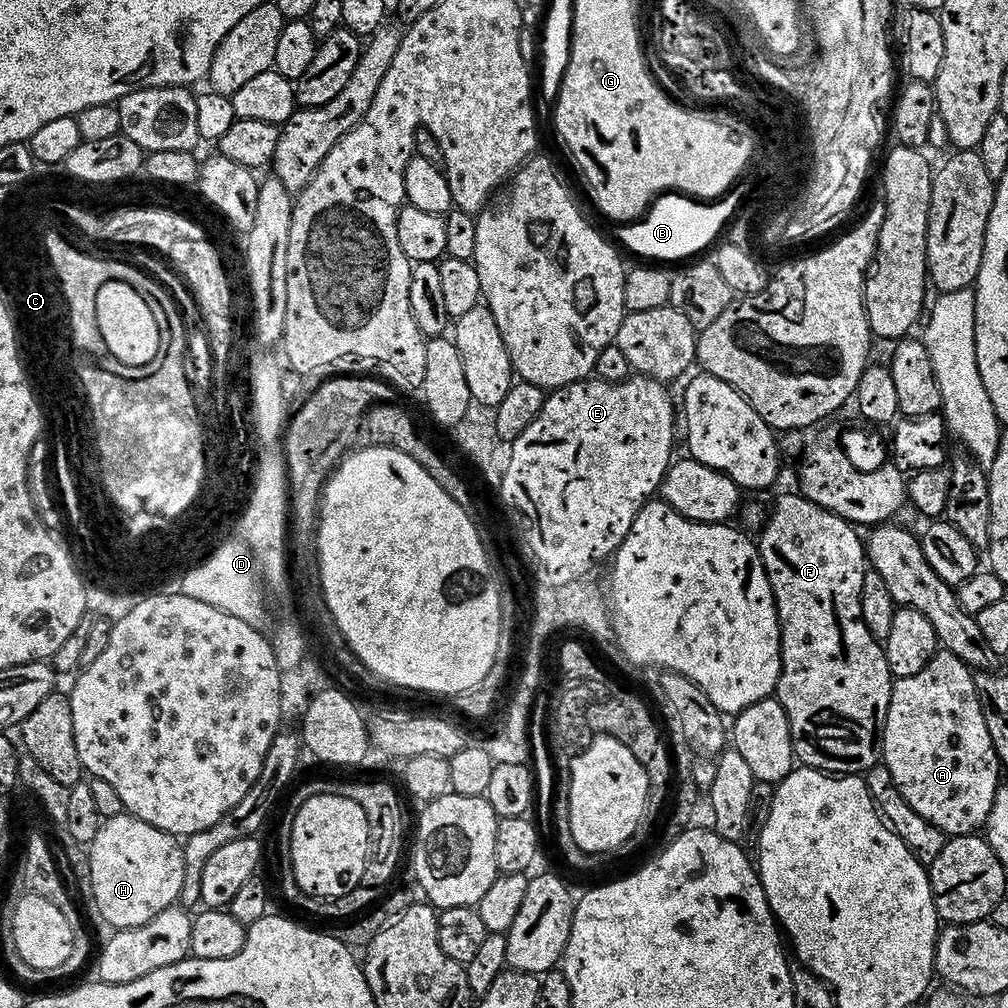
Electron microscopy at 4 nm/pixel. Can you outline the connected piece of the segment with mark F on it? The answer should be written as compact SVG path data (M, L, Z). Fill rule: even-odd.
M795 495L784 496L777 502L776 513L770 516L758 539L760 556L780 616L784 665L774 696L788 717L792 751L803 767L841 777L860 776L877 767L882 760L882 736L878 731L882 704L876 701L876 688L883 686L883 676L886 676L885 649L863 620L866 544L849 521L805 500L803 495Z

